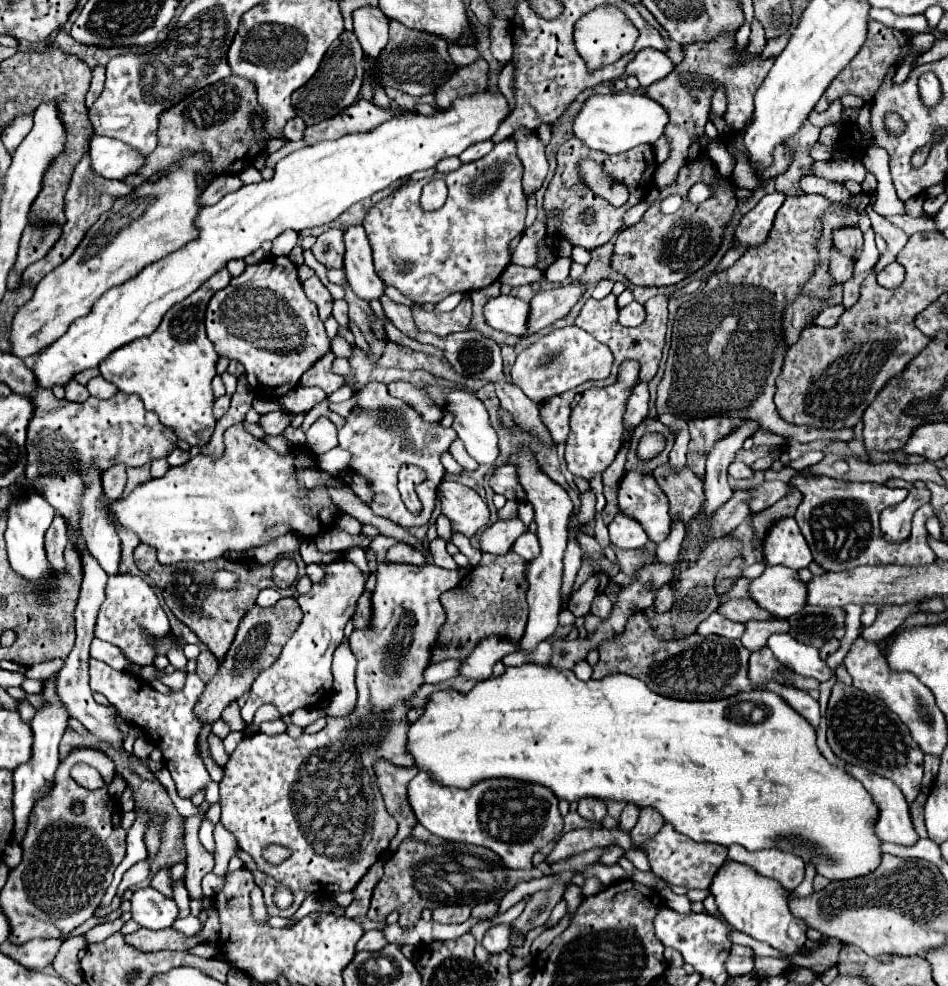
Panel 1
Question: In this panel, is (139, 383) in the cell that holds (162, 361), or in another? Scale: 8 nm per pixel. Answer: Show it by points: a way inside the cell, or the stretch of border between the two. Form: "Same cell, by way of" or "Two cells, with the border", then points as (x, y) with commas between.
Same cell, by way of (149, 366)

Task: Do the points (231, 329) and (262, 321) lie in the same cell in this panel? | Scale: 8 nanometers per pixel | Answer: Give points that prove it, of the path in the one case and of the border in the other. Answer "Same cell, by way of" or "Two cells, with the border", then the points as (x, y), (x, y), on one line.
Same cell, by way of (247, 325)

